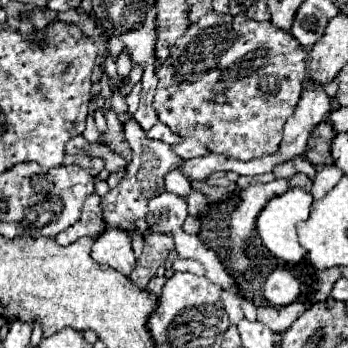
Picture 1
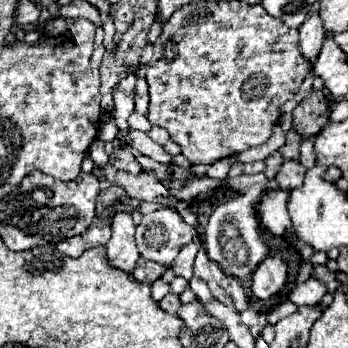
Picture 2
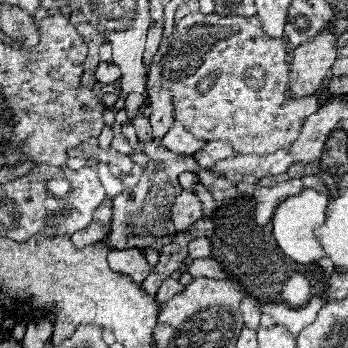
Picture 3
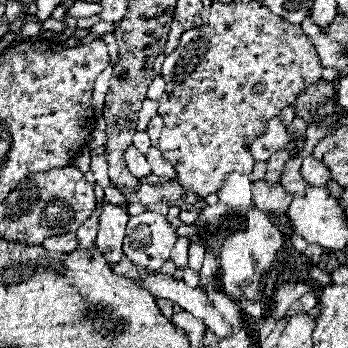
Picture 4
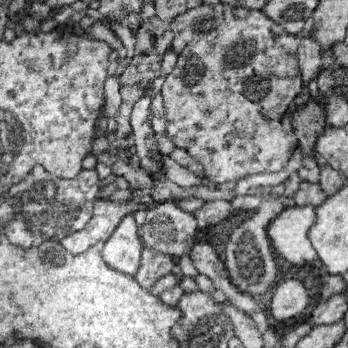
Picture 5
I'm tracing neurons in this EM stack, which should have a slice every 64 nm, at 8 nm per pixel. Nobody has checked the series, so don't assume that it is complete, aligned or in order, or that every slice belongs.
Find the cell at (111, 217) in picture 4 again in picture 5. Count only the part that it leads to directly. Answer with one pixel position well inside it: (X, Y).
(122, 252)

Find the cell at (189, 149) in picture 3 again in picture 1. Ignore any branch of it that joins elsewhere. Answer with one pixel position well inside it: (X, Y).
(160, 132)

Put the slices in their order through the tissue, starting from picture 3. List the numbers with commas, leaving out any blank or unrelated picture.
3, 1, 5, 2, 4

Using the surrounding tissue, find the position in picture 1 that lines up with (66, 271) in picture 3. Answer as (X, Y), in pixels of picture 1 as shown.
(52, 268)

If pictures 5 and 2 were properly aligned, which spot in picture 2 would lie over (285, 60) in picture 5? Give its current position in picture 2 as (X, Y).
(287, 55)

